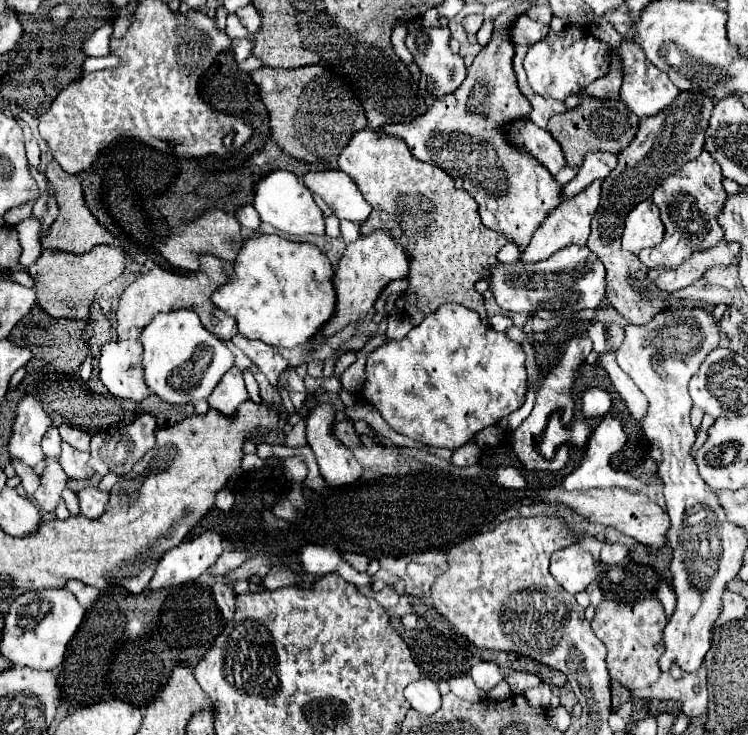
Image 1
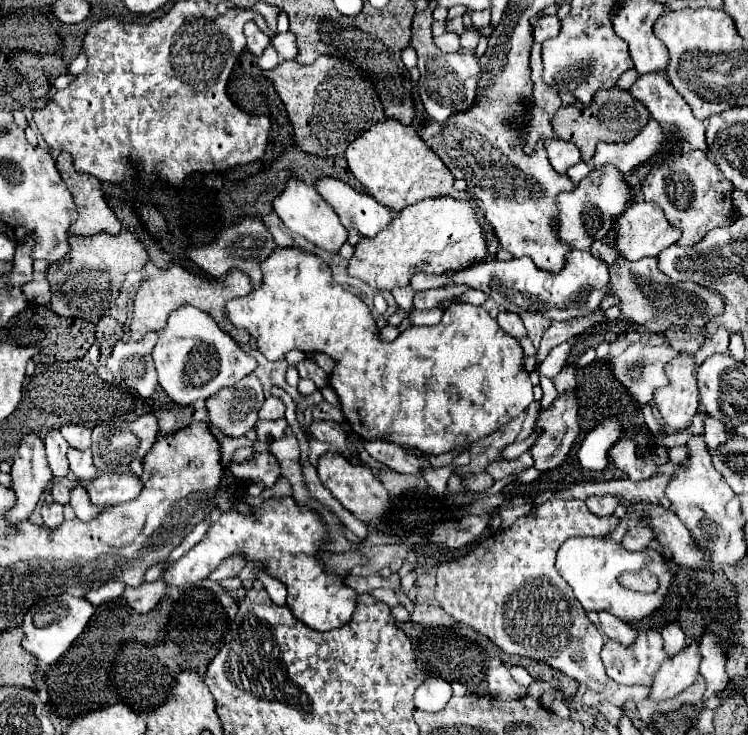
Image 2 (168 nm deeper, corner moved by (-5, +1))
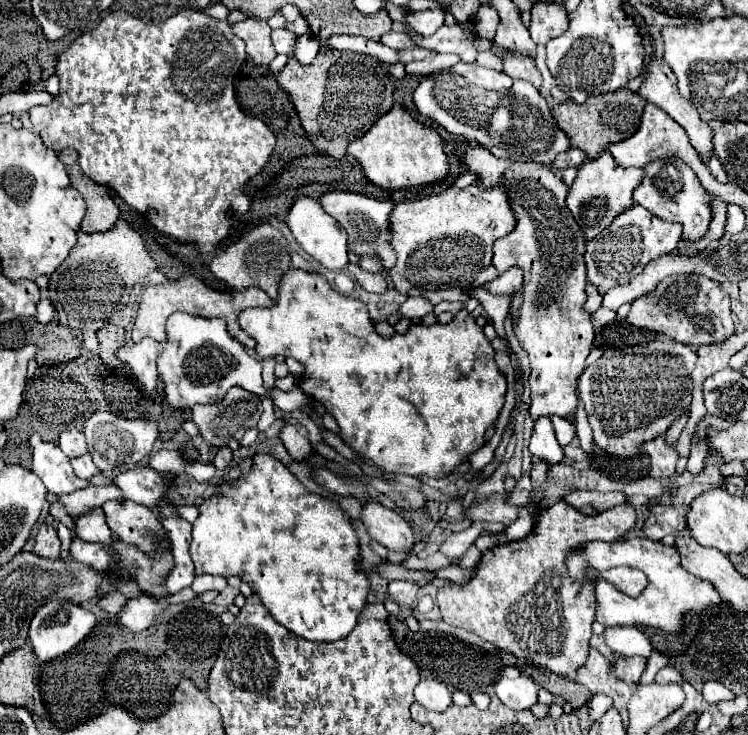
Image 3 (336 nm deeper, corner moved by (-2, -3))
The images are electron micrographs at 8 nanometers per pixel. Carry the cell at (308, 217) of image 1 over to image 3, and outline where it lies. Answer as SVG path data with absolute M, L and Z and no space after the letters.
M303 196L303 198L295 200L295 204L289 210L287 224L289 224L297 244L309 256L313 256L317 262L321 262L325 268L329 268L329 270L345 270L347 268L347 264L349 264L349 258L347 258L347 232L327 212L323 212L323 208L317 200L313 200L309 196Z

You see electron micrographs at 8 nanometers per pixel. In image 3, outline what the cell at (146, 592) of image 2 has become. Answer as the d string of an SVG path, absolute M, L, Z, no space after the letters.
M109 592L105 598L101 598L101 600L97 600L97 606L101 608L101 610L105 610L105 612L109 612L109 614L117 614L123 606L125 606L125 602L127 602L127 598L123 596L123 594L119 594L119 592Z

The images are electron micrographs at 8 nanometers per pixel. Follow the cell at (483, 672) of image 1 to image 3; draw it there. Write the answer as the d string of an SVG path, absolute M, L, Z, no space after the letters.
M519 676L515 680L501 678L495 684L495 694L499 700L513 708L513 710L531 710L531 706L537 704L537 684L529 676Z

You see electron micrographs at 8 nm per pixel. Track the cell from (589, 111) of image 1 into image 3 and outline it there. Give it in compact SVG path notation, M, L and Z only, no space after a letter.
M619 88L609 94L591 96L591 100L587 100L585 104L575 104L573 100L565 100L563 104L557 104L551 112L557 124L571 138L571 146L583 150L589 158L597 158L607 148L607 144L627 140L637 132L645 104L647 102L639 94L631 92L629 88Z

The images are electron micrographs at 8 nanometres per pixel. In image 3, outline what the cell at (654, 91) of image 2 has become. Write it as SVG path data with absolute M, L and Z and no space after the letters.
M711 158L711 162L709 162L707 166L709 166L711 174L713 174L713 176L715 176L719 182L723 182L723 184L727 184L727 182L729 182L729 176L727 176L727 172L725 172L723 164L721 164L717 158Z

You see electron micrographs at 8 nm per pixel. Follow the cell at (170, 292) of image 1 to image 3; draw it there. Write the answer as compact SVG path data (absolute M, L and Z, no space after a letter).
M155 270L155 272L149 274L149 278L147 278L145 284L147 283L157 284L143 288L141 296L139 296L139 302L135 304L135 310L133 310L133 328L131 328L133 342L139 342L143 338L153 338L157 342L163 342L165 340L165 322L167 322L167 318L173 312L187 312L187 314L193 314L193 316L225 318L227 326L229 326L229 332L235 338L239 338L245 348L251 350L251 348L255 348L255 340L241 330L241 326L237 322L237 316L245 308L257 308L257 306L271 306L273 304L273 300L261 288L247 288L243 292L225 294L225 292L217 292L217 290L209 288L207 284L203 284L195 276L183 276L179 280L169 280L159 270Z

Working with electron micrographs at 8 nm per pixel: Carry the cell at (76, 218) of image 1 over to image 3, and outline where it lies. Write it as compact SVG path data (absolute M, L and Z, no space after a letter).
M67 148L59 154L59 158L67 164L67 172L71 178L71 184L81 192L83 200L87 202L87 214L81 222L83 232L107 232L113 228L113 224L119 218L119 208L109 196L109 188L93 182L89 176L83 174L77 162L77 152L73 148Z

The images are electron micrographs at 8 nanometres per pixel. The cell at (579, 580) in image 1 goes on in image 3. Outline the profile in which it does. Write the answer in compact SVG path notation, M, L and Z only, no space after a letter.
M629 538L629 540L617 540L613 544L607 542L589 542L583 546L583 550L571 552L567 556L567 568L573 578L581 578L585 572L585 566L591 566L595 570L607 570L613 566L631 566L641 568L647 576L647 588L637 596L625 596L619 592L613 584L607 580L597 580L595 584L595 596L597 596L597 622L603 626L653 626L661 628L669 634L679 634L683 630L683 616L687 612L701 612L709 606L717 606L721 602L719 592L713 588L711 582L701 580L693 574L689 574L681 566L681 558L677 548L667 546L663 542L653 542L647 538Z

